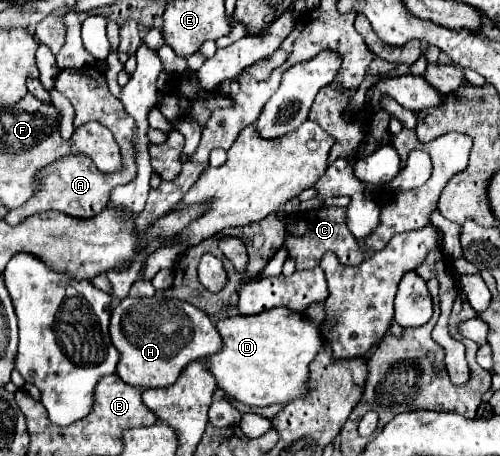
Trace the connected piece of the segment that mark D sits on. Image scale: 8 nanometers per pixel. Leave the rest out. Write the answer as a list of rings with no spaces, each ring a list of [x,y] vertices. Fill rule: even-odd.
[[[285,308],[265,310],[253,316],[231,316],[215,324],[223,346],[217,354],[207,356],[207,370],[213,374],[217,388],[233,400],[247,406],[287,404],[307,390],[309,362],[323,346],[319,330]]]

